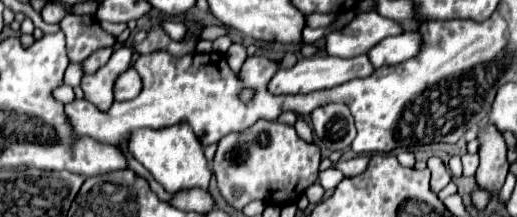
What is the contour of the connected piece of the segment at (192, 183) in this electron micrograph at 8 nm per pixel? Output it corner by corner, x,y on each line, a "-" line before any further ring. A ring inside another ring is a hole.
177,124
173,128
161,128
161,130
139,128
131,132
127,148
131,156
137,162
141,162
153,174
153,178
171,194
181,188
201,186
207,190
209,186
211,170
203,156
203,146
197,144
197,138
193,136
193,130
189,128
189,124

